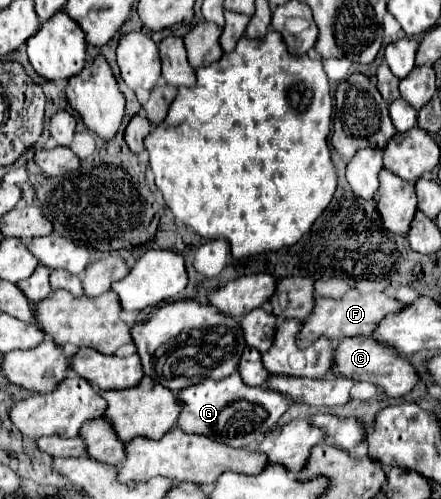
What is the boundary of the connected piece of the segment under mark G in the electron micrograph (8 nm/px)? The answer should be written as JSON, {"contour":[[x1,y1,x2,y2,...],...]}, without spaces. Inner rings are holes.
{"contour":[[239,373,219,381,207,379,199,385,185,387,177,399,181,403,181,415,177,417,177,427,181,431,191,435,205,435,229,447,255,447,289,407,285,395,265,387,247,387]]}

